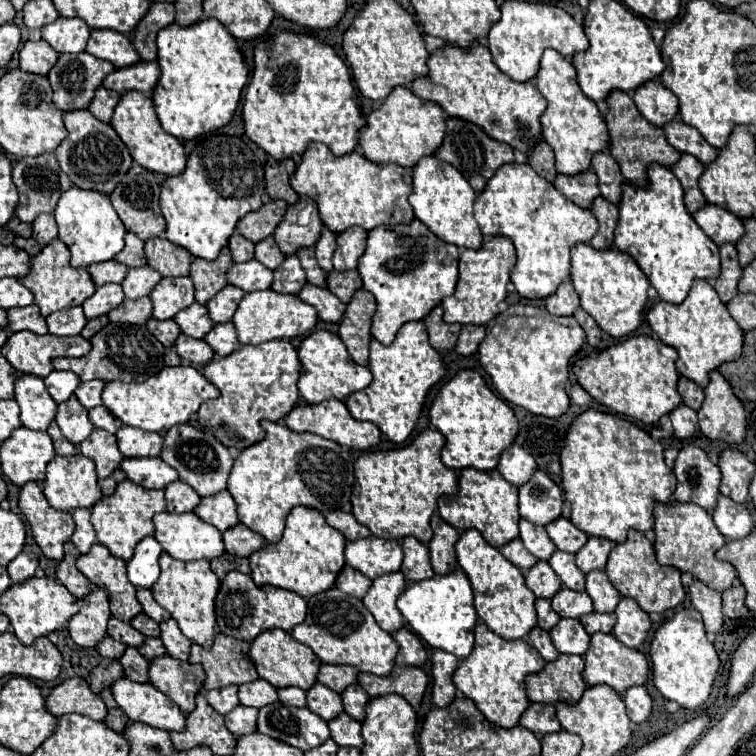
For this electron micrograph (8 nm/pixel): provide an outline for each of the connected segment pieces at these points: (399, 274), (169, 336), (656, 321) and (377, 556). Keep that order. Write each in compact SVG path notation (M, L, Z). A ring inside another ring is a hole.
M413 220L409 226L379 226L369 230L367 250L359 260L359 274L365 290L377 300L371 334L381 344L391 344L405 322L423 320L431 308L451 296L457 286L459 248L433 236L433 232Z
M151 318L151 320L147 322L147 328L149 328L149 332L151 332L155 338L159 338L159 342L161 342L161 344L165 344L167 348L169 348L169 346L173 346L173 344L175 344L175 340L177 340L177 336L181 334L181 328L179 328L173 320L161 322L161 320Z
M697 280L695 288L689 290L687 300L679 306L667 302L655 304L647 312L647 320L659 340L677 350L677 370L681 372L681 376L693 380L701 388L707 386L707 376L713 370L717 370L723 362L737 360L743 352L743 330L731 318L713 286L705 280Z
M369 536L363 540L347 542L345 558L349 566L353 566L355 570L363 572L373 580L383 574L397 572L403 562L403 550L397 540Z

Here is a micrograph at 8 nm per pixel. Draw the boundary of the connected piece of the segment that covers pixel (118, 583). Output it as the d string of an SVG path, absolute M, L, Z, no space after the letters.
M95 544L89 554L79 556L77 568L91 580L93 586L109 594L111 614L119 620L133 620L141 612L135 598L135 586L127 580L125 562L115 558L105 546Z

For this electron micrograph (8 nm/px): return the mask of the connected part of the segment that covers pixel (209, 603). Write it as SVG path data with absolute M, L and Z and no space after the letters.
M167 552L161 554L161 576L157 584L151 588L153 598L177 620L181 632L193 640L195 644L201 644L203 648L211 648L211 642L215 638L215 596L219 592L219 578L209 568L207 560L195 560L195 562L181 562Z

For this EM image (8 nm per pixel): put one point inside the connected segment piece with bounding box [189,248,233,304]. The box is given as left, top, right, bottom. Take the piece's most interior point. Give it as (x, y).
(209, 277)

